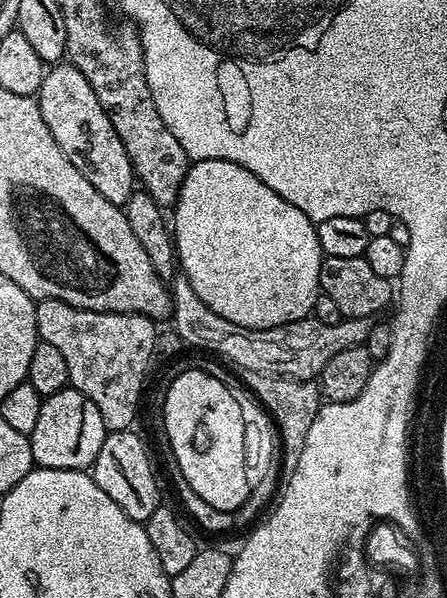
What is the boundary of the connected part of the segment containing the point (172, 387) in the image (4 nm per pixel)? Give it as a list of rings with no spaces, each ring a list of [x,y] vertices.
[[[202,370],[182,373],[164,391],[164,430],[176,461],[175,469],[182,472],[183,482],[190,484],[211,507],[239,511],[250,487],[246,480],[242,408],[238,408],[237,391]]]

